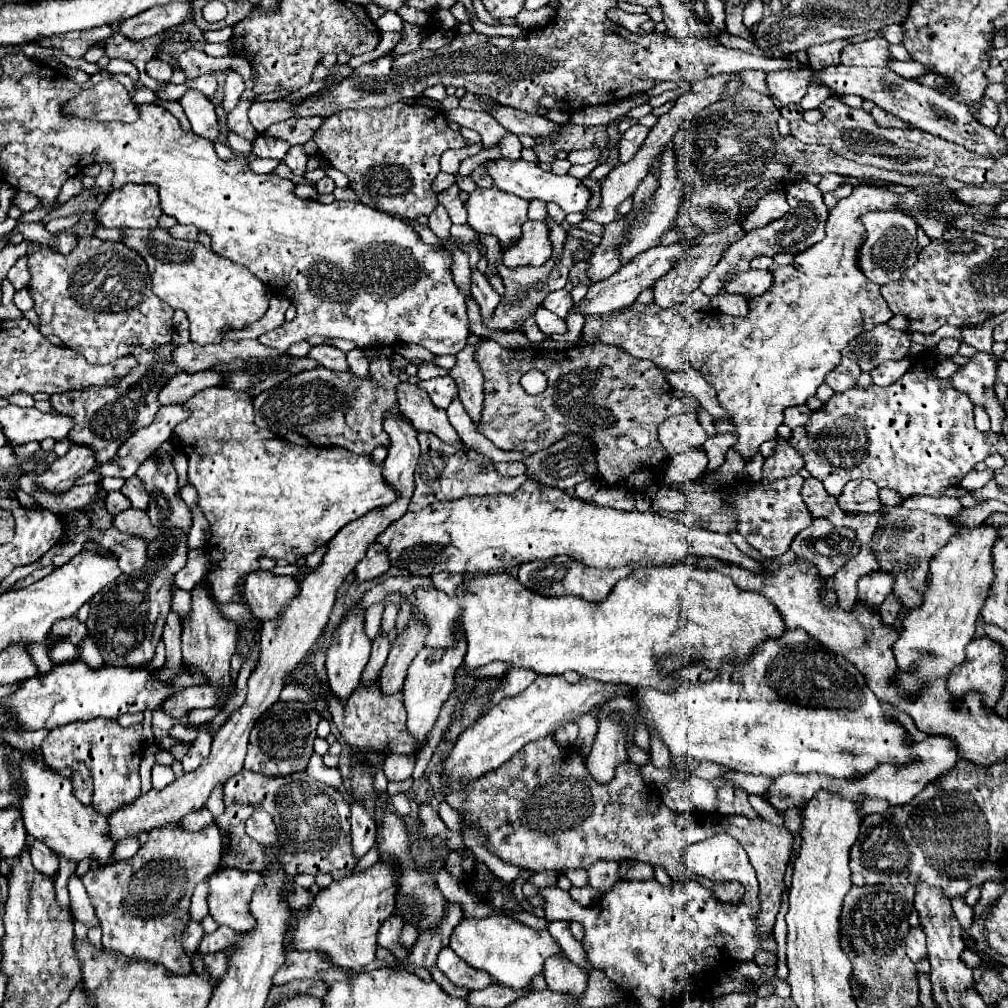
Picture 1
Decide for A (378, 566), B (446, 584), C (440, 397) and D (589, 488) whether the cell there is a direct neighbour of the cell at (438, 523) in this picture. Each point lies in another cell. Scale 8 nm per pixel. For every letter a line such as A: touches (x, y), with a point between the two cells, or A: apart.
A: touches (386, 552)
B: touches (450, 572)
C: apart
D: touches (580, 498)

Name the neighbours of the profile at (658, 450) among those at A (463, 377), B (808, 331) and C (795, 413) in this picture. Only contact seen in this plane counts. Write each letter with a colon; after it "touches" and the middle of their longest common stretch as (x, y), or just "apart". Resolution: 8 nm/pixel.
A: touches (482, 385)
B: touches (631, 355)
C: apart

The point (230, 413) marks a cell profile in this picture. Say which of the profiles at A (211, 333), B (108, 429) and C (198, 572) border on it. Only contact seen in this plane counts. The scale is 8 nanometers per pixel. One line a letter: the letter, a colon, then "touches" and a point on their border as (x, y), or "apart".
A: apart
B: apart
C: touches (209, 564)

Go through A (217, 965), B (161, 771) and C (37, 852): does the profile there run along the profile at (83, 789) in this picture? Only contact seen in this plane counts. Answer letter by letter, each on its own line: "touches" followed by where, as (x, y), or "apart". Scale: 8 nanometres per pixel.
A: apart
B: apart
C: apart

